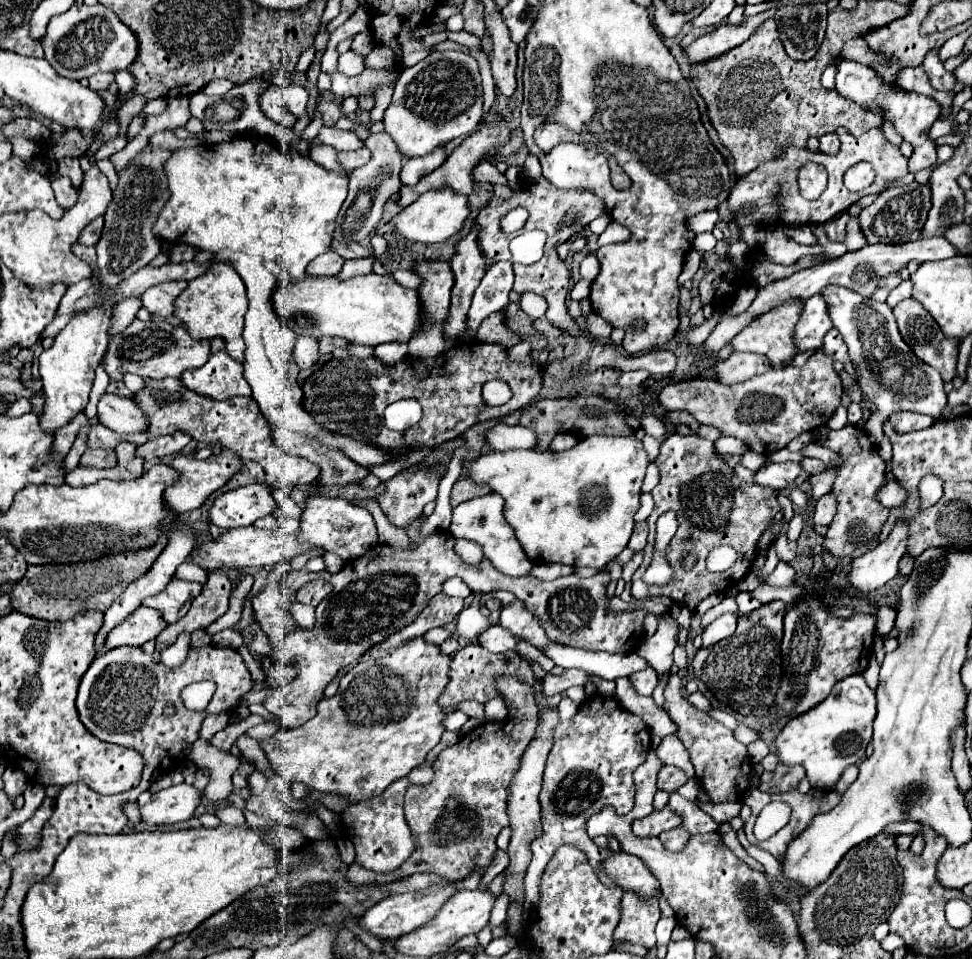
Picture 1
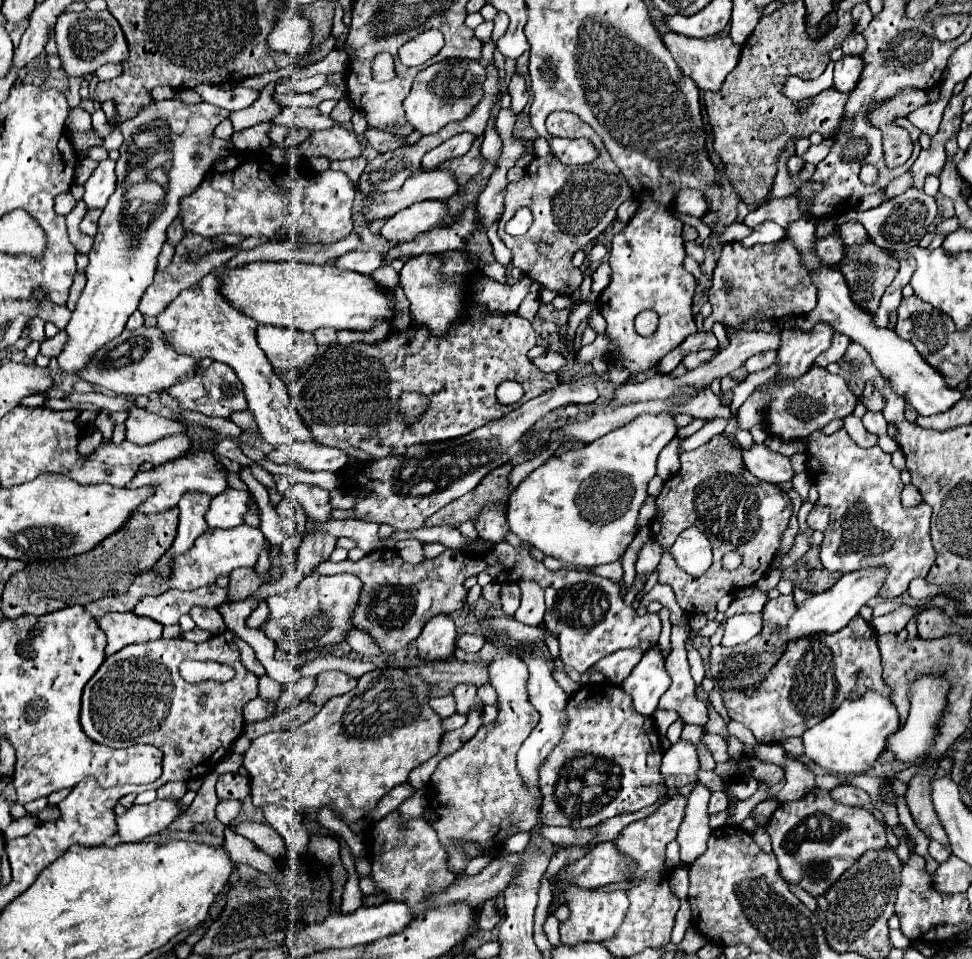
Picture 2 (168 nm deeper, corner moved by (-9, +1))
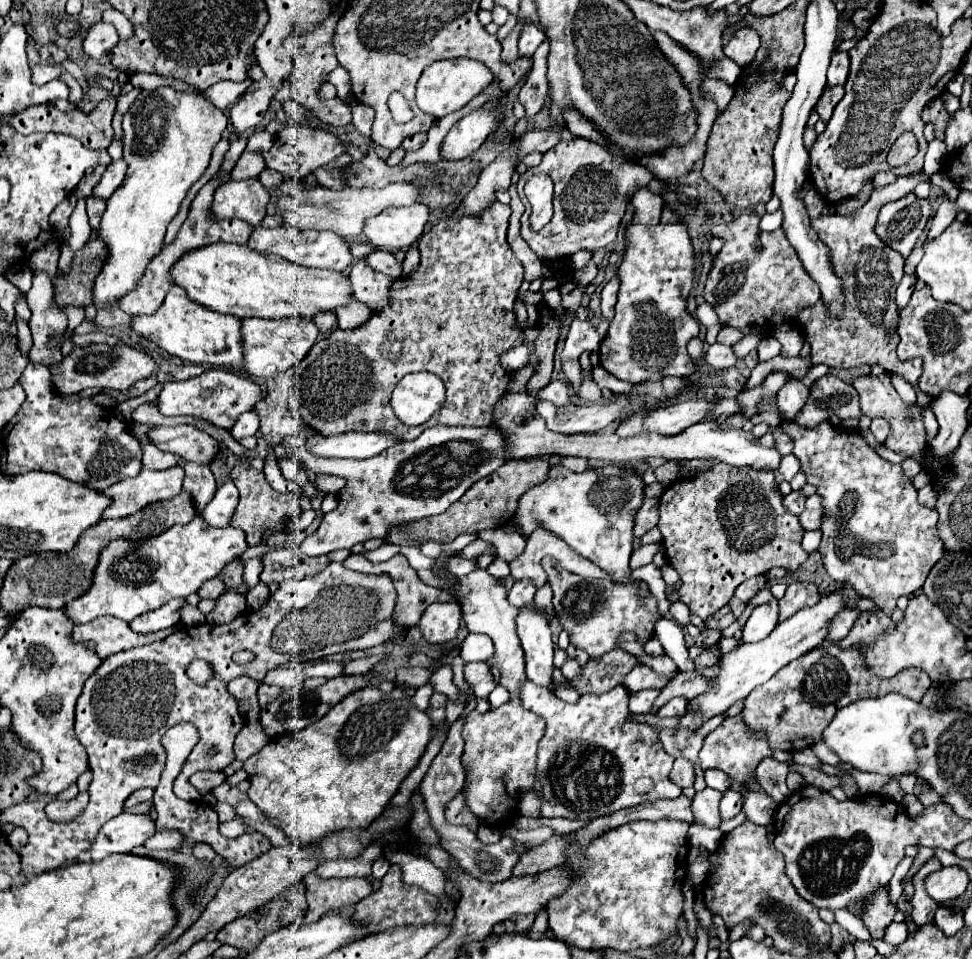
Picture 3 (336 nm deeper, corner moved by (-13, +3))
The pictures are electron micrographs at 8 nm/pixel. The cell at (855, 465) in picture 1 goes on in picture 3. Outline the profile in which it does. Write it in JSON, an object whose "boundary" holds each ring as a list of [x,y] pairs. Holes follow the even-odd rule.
{"boundary":[[[794,421],[782,423],[780,427],[794,441],[792,453],[800,461],[800,471],[806,475],[806,483],[814,485],[816,493],[822,497],[822,543],[818,551],[828,575],[842,585],[850,585],[860,597],[872,599],[880,609],[892,615],[896,599],[920,589],[926,575],[944,553],[944,543],[936,529],[938,512],[916,501],[916,489],[904,475],[902,467],[878,457],[860,431],[846,431],[830,425],[830,421],[814,429],[798,427]]]}

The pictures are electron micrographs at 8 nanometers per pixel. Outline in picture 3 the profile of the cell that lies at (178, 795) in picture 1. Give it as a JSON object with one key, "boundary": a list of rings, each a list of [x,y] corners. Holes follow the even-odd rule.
{"boundary":[[[130,811],[110,819],[90,847],[92,861],[102,861],[112,853],[130,853],[156,833],[156,823],[148,815],[134,815]]]}

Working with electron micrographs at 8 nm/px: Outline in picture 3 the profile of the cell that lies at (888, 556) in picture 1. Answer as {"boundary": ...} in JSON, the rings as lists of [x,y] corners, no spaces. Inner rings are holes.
{"boundary":[[[836,591],[832,595],[822,597],[818,605],[804,607],[796,615],[792,615],[790,619],[782,621],[772,631],[772,635],[768,639],[762,639],[762,641],[756,641],[756,643],[742,643],[734,651],[722,655],[722,659],[720,659],[720,671],[714,677],[712,689],[706,691],[706,693],[702,693],[702,695],[698,695],[692,703],[688,703],[686,713],[680,717],[680,723],[674,729],[676,731],[680,731],[680,729],[698,731],[708,719],[712,719],[714,715],[724,713],[732,703],[736,703],[738,699],[744,699],[746,695],[750,695],[750,691],[754,687],[766,683],[778,669],[782,669],[790,661],[798,659],[806,651],[812,651],[814,647],[818,647],[826,639],[828,621],[840,609],[844,609],[844,599],[842,599],[842,591]]]}

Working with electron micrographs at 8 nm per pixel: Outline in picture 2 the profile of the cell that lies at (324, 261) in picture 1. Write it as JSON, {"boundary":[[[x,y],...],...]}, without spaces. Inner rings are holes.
{"boundary":[[[350,251],[342,257],[338,257],[334,265],[338,269],[348,269],[348,271],[370,275],[372,271],[376,271],[382,265],[382,255],[380,253],[366,253],[366,251]]]}

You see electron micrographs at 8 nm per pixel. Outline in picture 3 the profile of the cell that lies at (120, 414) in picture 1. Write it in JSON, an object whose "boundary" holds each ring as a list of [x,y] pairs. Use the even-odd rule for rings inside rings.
{"boundary":[[[192,425],[156,427],[148,433],[148,437],[158,449],[176,453],[194,463],[210,463],[220,451],[216,439]]]}

